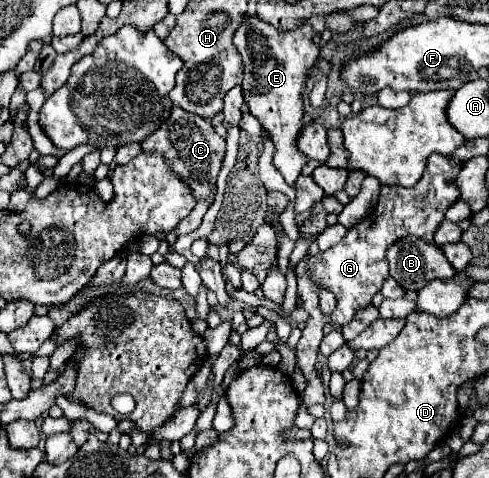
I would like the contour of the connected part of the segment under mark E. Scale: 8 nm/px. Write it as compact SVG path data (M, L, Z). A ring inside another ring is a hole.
M242 16L240 28L234 34L234 46L242 54L244 62L244 100L250 106L250 112L260 120L260 124L270 132L276 146L274 166L282 172L284 180L294 186L296 176L300 176L302 166L308 162L296 150L296 136L302 130L302 90L306 86L306 74L314 66L318 52L331 39L332 32L325 29L319 45L312 42L314 30L310 24L298 28L296 32L280 32L272 24L264 24L260 16Z

